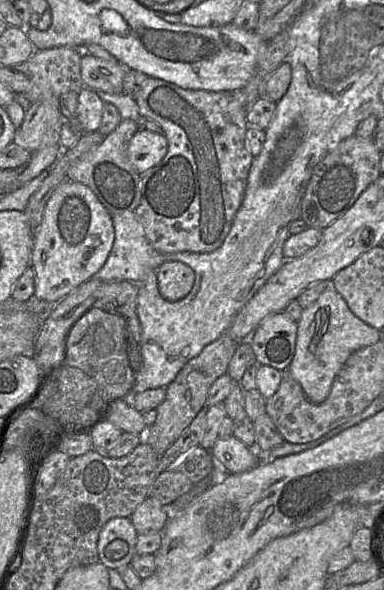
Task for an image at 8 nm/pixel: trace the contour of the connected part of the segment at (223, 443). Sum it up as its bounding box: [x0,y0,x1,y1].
[210,436,260,474]

